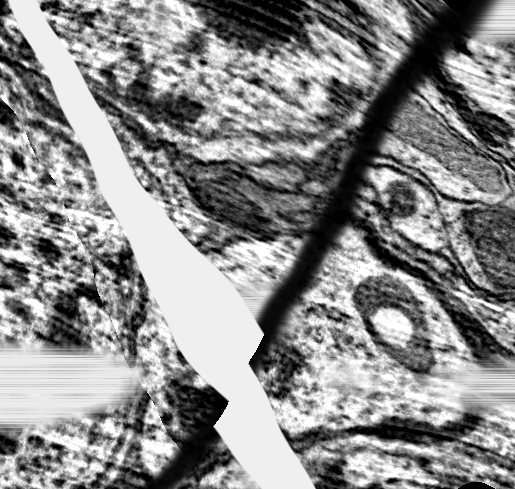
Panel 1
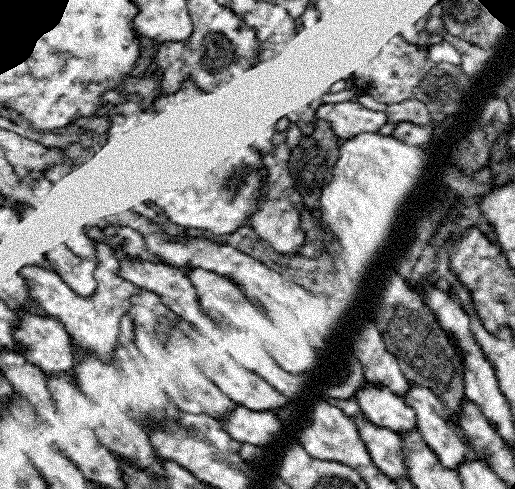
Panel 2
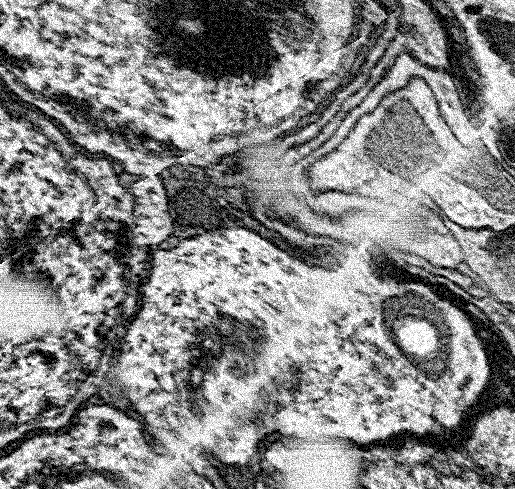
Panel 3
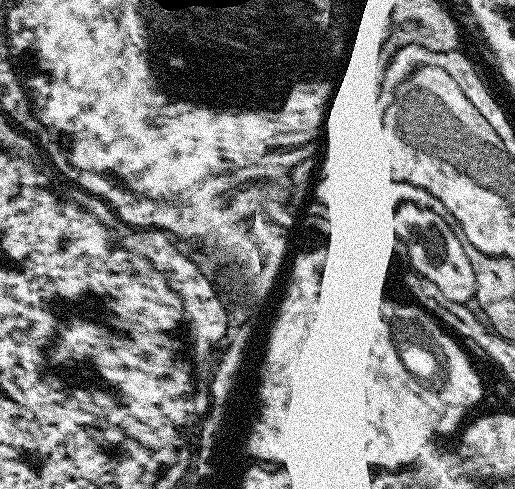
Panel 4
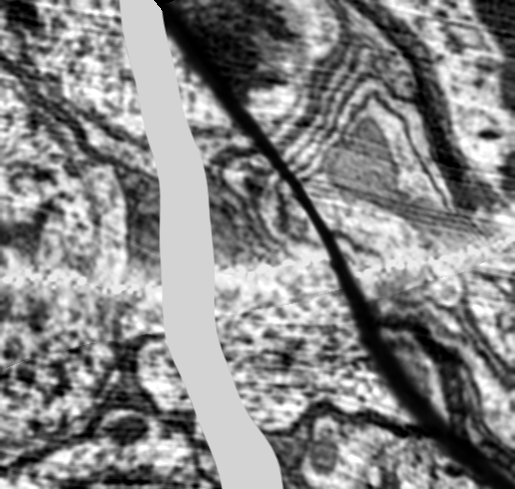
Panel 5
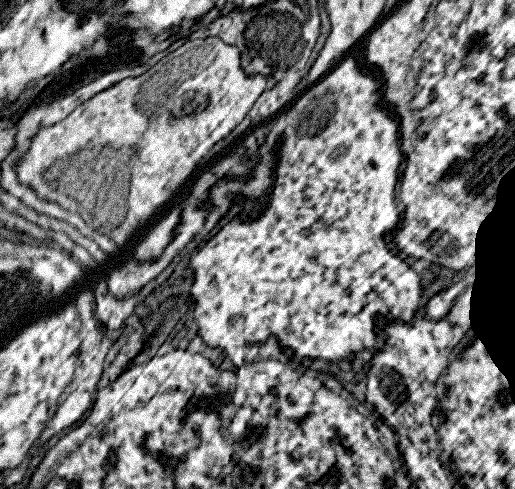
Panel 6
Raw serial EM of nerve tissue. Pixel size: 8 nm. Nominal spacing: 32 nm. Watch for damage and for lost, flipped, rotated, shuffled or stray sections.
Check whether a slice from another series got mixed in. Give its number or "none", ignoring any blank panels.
2

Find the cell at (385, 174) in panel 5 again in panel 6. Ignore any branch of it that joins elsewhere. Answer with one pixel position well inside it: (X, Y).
(93, 164)

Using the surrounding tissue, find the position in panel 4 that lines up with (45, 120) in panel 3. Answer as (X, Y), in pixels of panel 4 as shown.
(91, 200)

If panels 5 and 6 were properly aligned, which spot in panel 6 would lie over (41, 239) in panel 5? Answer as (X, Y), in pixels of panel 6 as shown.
(171, 451)

